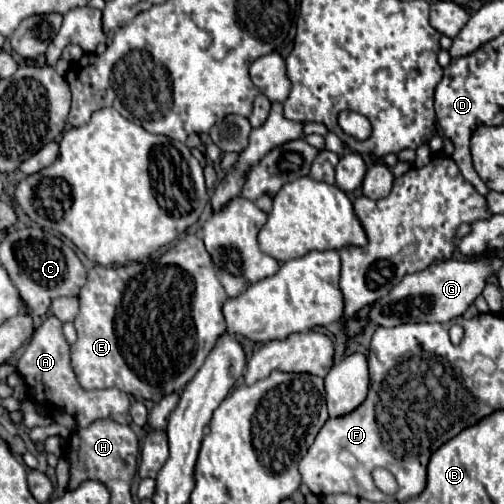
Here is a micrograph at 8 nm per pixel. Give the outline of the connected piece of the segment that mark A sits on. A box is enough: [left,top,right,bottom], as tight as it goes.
[17,314,131,426]

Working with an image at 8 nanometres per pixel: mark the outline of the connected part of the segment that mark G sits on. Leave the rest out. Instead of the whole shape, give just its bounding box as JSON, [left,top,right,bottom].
[369,258,503,328]

